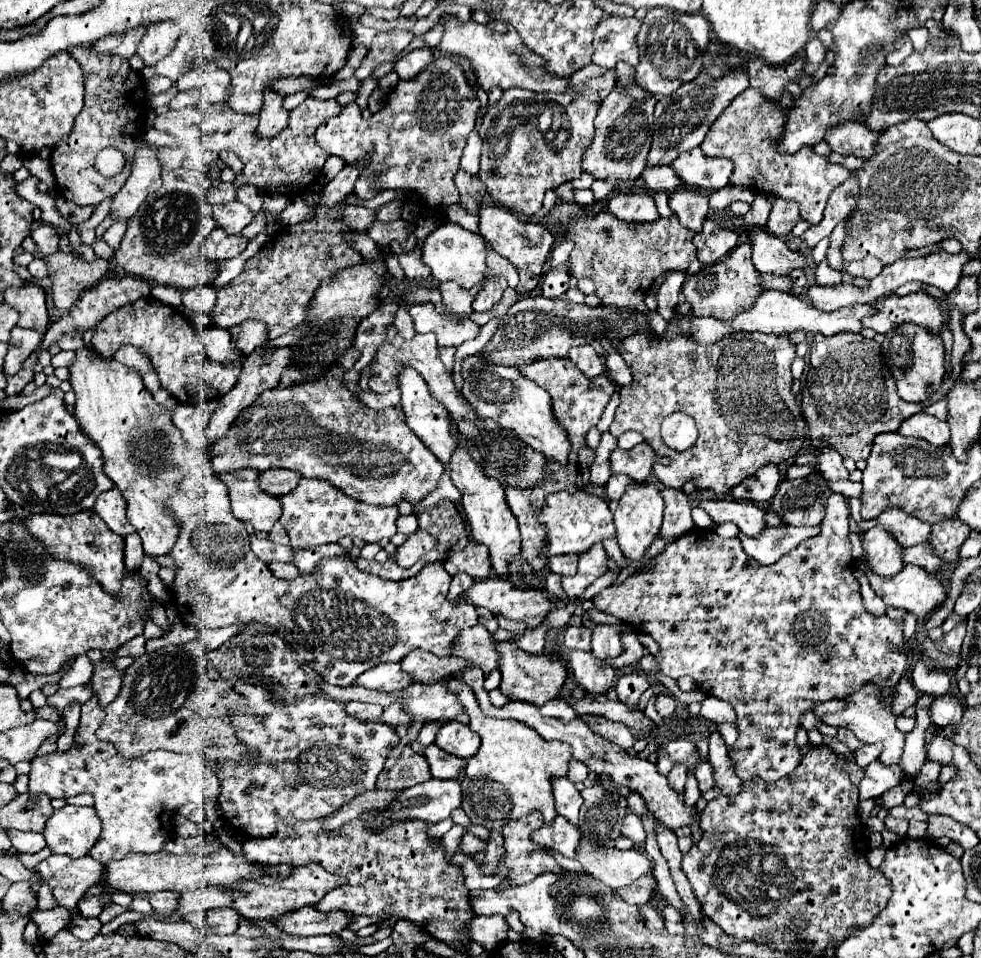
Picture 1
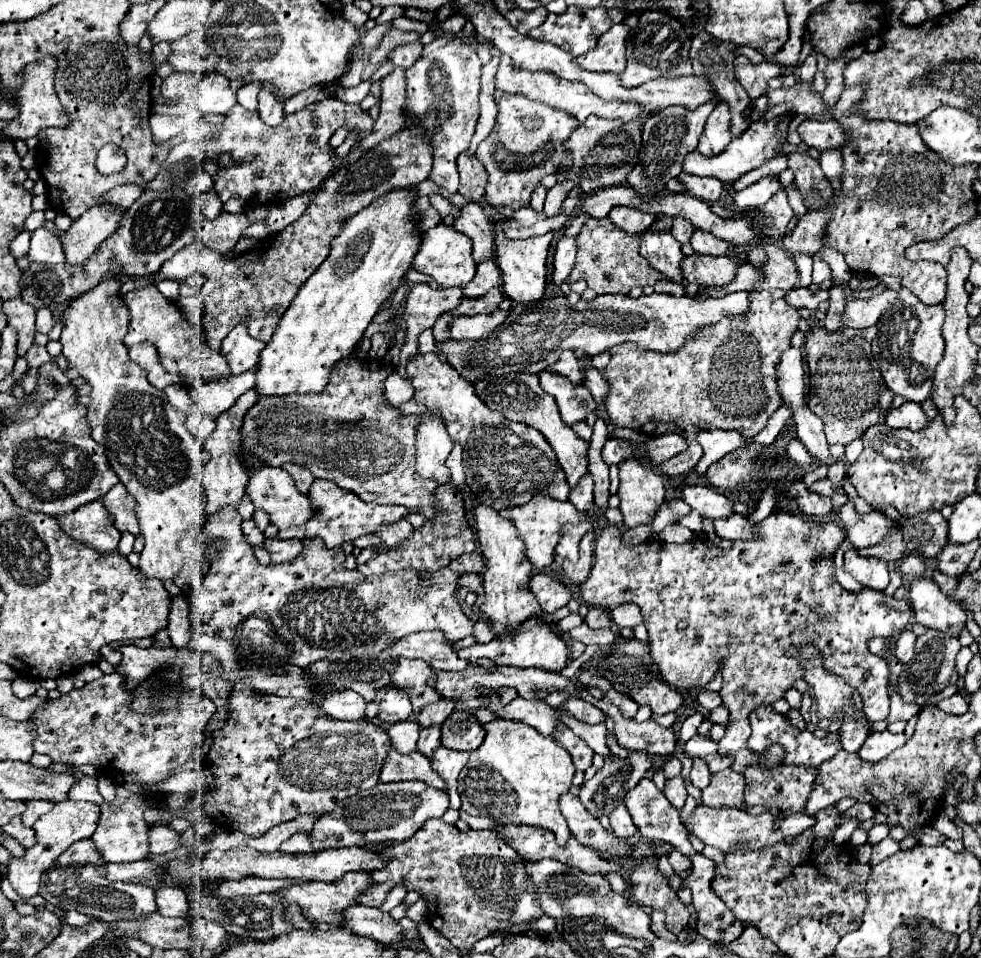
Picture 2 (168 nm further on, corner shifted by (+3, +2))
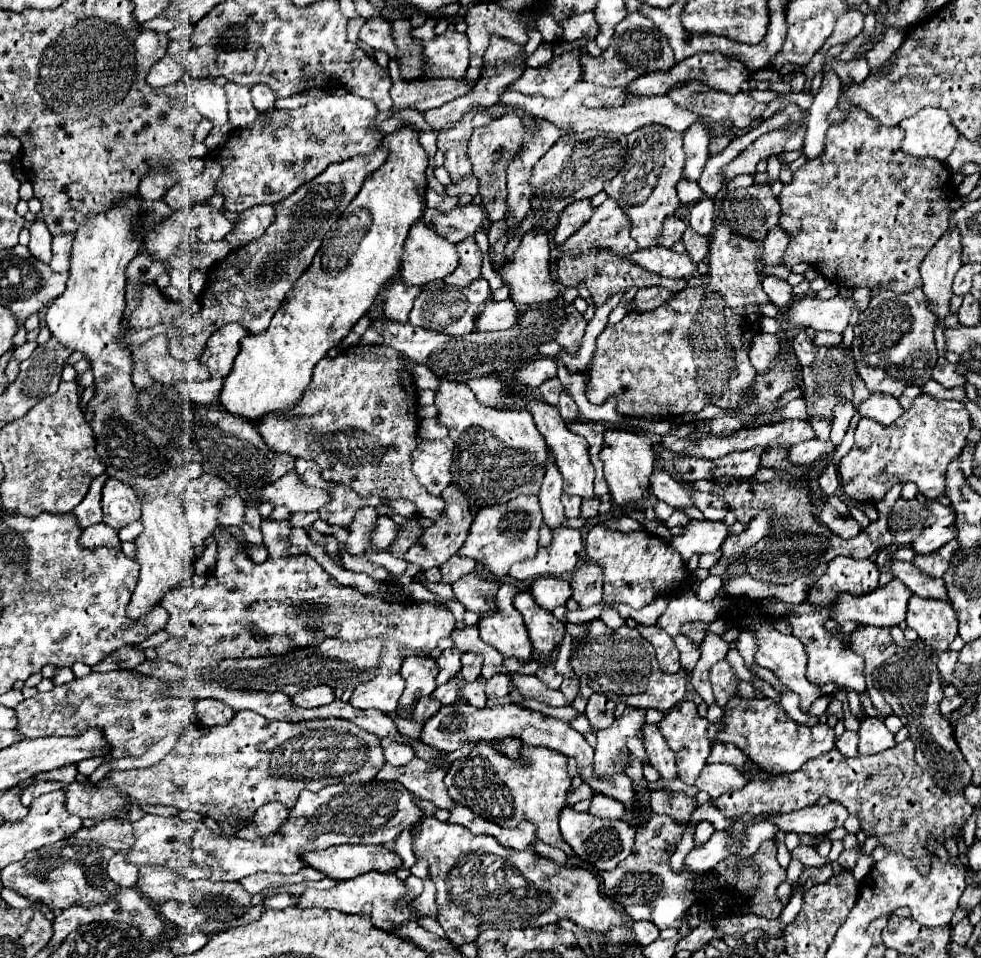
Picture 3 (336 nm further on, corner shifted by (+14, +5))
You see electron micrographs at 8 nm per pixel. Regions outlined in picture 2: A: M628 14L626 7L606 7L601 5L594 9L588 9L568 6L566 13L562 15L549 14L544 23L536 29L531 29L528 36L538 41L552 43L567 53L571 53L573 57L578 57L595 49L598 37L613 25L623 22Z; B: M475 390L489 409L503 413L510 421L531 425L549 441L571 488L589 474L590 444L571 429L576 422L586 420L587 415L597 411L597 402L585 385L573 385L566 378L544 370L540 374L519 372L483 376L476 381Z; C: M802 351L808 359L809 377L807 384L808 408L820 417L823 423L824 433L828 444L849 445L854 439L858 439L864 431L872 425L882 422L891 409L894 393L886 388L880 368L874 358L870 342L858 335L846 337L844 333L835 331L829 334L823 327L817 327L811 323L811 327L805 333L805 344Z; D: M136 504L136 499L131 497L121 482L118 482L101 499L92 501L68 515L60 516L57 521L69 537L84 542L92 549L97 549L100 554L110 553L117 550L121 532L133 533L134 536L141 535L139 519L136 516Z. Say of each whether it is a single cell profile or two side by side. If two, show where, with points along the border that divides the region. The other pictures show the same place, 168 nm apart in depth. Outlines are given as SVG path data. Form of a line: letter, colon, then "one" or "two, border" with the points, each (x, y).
A: one
B: two, border (539, 374), (539, 385), (555, 401), (559, 415), (570, 426)
C: one
D: two, border (101, 499), (104, 507), (112, 517), (113, 523), (121, 531)

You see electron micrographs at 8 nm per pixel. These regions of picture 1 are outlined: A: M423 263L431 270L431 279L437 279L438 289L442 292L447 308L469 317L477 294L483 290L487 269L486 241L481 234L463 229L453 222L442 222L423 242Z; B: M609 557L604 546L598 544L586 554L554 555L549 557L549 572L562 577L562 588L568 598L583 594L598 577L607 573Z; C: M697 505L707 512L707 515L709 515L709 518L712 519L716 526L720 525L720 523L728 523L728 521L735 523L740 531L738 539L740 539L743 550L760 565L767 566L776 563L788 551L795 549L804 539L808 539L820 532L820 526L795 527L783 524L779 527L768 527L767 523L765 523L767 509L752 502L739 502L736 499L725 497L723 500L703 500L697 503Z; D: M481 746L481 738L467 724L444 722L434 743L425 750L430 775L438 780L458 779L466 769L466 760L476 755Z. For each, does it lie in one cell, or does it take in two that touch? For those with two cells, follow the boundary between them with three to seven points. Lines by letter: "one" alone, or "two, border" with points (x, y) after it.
A: two, border (483, 282), (478, 282), (469, 288), (464, 288), (451, 280), (437, 283)
B: two, border (578, 556), (575, 573), (562, 578)
C: two, border (769, 528), (755, 536), (740, 533)
D: two, border (434, 741), (440, 749), (465, 760)

